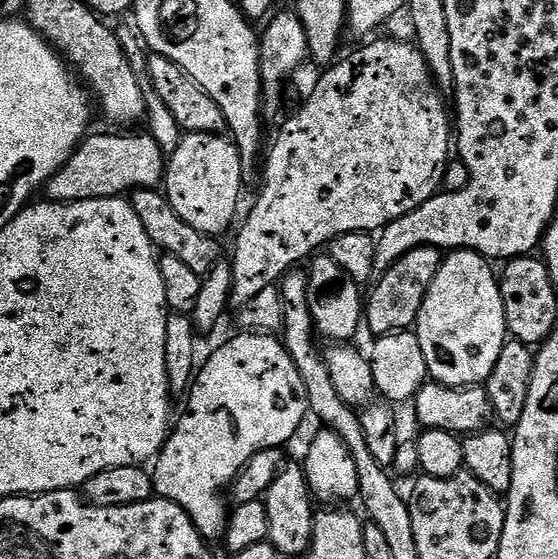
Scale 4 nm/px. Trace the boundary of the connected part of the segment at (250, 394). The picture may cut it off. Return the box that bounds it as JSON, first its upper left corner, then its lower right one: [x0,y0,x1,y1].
[152,332,310,540]

